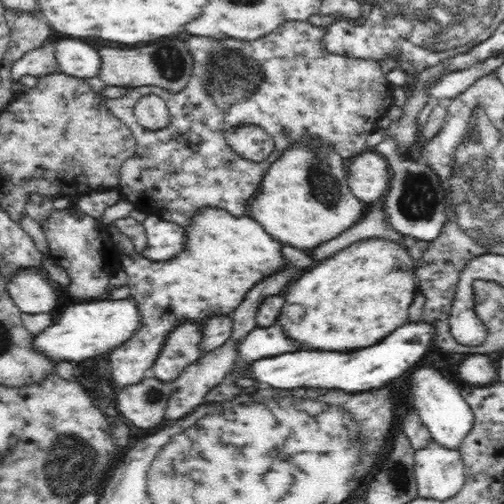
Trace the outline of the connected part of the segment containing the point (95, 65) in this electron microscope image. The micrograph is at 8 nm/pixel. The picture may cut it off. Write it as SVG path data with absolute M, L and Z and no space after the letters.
M64 40L55 42L55 55L59 72L84 79L98 77L100 74L100 56L98 50L82 40Z

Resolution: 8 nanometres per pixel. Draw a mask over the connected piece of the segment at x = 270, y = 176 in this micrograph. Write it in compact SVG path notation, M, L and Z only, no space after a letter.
M326 145L320 146L319 149L318 147L306 149L304 146L288 146L276 162L269 166L254 200L250 201L246 214L256 219L256 222L259 222L273 239L302 251L316 248L348 230L360 220L360 215L365 212L365 204L351 193L346 182L348 160L342 159L338 152L332 149L332 146Z

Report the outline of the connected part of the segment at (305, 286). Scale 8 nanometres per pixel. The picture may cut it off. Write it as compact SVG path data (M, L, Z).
M364 238L342 248L332 258L318 262L295 279L276 323L288 338L296 342L298 349L351 352L380 342L388 337L386 334L394 333L408 321L410 306L418 289L416 260L408 255L407 249L401 242L387 238Z

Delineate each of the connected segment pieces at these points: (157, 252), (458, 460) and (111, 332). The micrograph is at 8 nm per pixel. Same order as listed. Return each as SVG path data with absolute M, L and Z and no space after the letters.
M147 215L143 225L147 234L147 246L143 250L146 258L155 261L171 259L184 248L187 233L184 233L183 225L152 215Z
M434 441L415 451L414 474L418 496L439 501L456 496L467 480L460 452Z
M132 296L124 300L108 300L103 297L80 302L80 304L76 302L74 306L68 306L60 314L54 326L46 328L46 332L33 338L32 345L37 352L51 358L52 361L68 360L68 362L77 363L92 356L100 354L103 356L120 348L122 344L128 342L129 338L134 338L140 332L140 320L140 307Z

